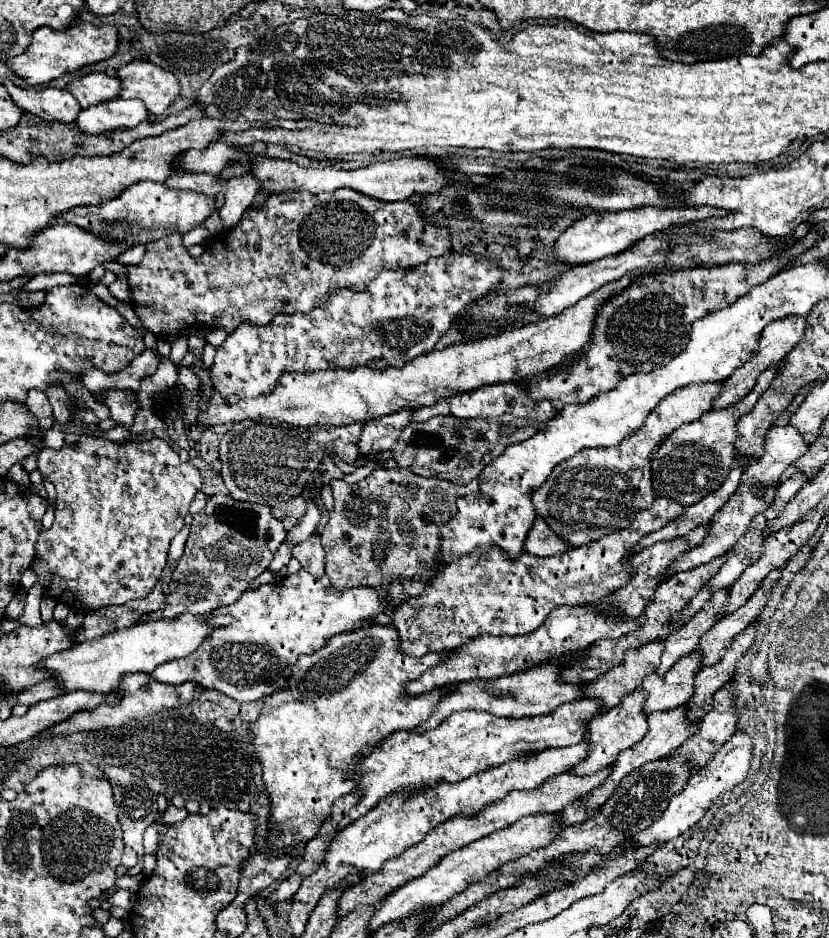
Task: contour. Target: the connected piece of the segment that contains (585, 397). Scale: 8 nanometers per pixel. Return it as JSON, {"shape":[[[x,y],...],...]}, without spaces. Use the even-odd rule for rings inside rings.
{"shape":[[[785,249],[777,257],[761,263],[725,263],[719,267],[693,267],[681,271],[665,271],[659,275],[645,275],[635,279],[623,293],[615,295],[599,309],[591,347],[581,361],[577,361],[567,373],[555,373],[545,379],[531,379],[527,391],[531,399],[547,399],[561,409],[569,403],[587,403],[591,397],[615,389],[615,385],[639,371],[653,371],[661,363],[671,361],[687,345],[691,325],[735,303],[747,295],[753,287],[763,285],[779,271],[791,267],[801,251]]]}

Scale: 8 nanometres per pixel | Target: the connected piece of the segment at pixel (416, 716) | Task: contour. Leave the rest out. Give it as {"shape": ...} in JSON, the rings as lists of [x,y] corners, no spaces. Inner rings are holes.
{"shape":[[[371,625],[353,633],[335,635],[323,649],[311,655],[301,655],[293,667],[293,677],[289,679],[289,687],[275,691],[265,697],[263,715],[251,723],[253,747],[257,757],[263,763],[263,779],[267,791],[271,793],[271,833],[269,845],[289,847],[293,843],[309,841],[319,833],[319,827],[327,815],[331,815],[333,803],[351,793],[355,783],[351,783],[351,775],[355,773],[355,765],[359,757],[369,755],[373,745],[383,741],[397,729],[413,729],[419,723],[431,717],[435,703],[453,691],[455,685],[437,687],[423,695],[405,695],[405,683],[419,679],[427,669],[445,661],[449,651],[431,653],[425,657],[409,657],[399,651],[399,633],[393,625]]]}

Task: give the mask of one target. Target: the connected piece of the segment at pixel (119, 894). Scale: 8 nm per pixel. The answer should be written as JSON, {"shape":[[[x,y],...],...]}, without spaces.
{"shape":[[[119,889],[113,895],[108,898],[108,901],[113,906],[122,907],[124,909],[131,909],[133,907],[134,900],[132,899],[132,895],[130,892],[124,889]]]}

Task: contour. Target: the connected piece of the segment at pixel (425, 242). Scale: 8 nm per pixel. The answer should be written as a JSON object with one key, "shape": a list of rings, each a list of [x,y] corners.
{"shape":[[[349,187],[319,195],[309,191],[281,191],[269,195],[259,209],[249,207],[231,231],[209,241],[203,255],[197,259],[183,247],[180,233],[149,243],[143,261],[127,267],[133,311],[141,319],[143,329],[155,337],[189,329],[189,321],[209,329],[223,327],[231,333],[243,323],[257,327],[269,325],[279,313],[309,313],[319,307],[331,291],[341,287],[363,291],[383,269],[417,267],[431,257],[445,255],[451,249],[449,229],[429,223],[419,211],[419,205],[413,201],[377,201]]]}

